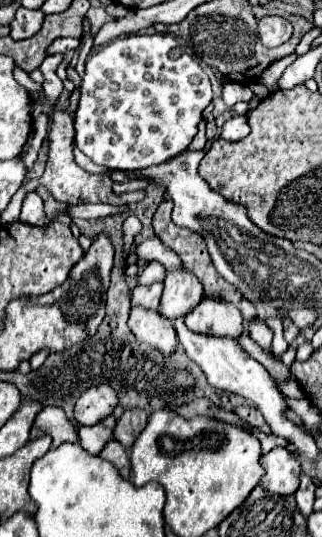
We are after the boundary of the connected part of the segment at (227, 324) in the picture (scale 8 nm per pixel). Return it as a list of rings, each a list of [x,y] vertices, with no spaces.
[[[204,295],[202,301],[184,317],[190,331],[202,333],[202,335],[214,335],[214,337],[230,337],[240,339],[244,333],[242,325],[242,313],[232,303]]]

